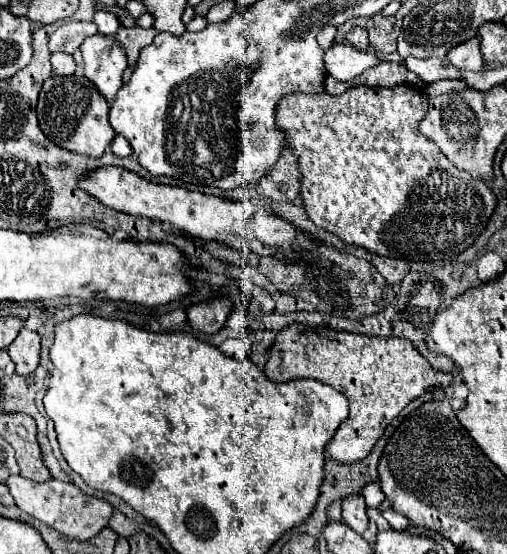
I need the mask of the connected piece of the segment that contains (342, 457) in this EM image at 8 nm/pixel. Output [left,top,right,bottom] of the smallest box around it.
[264,325,452,463]

